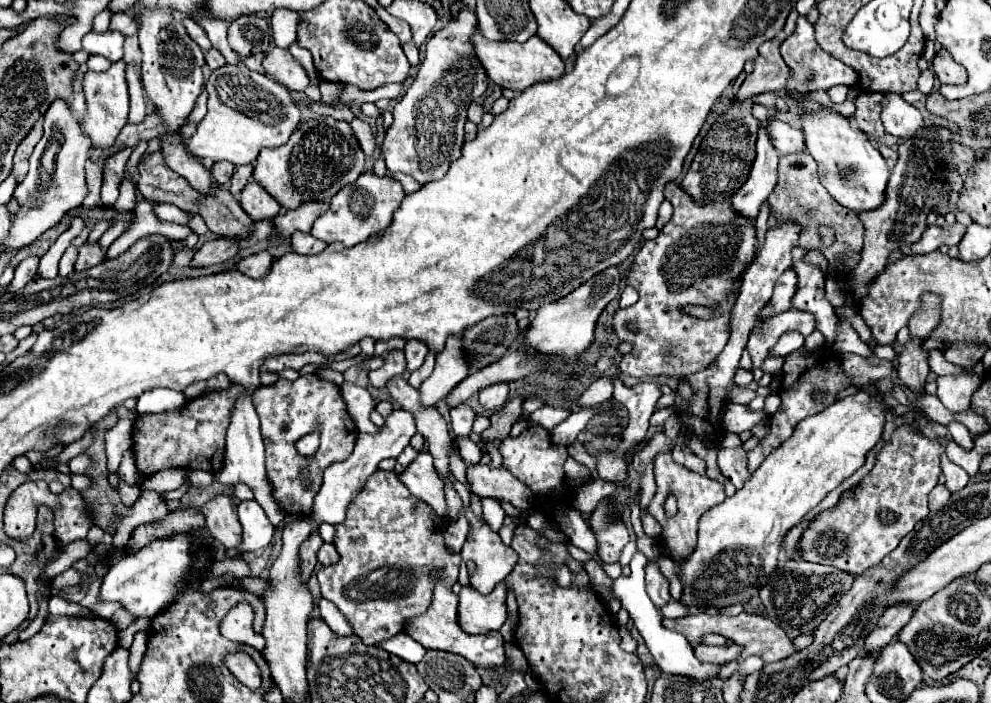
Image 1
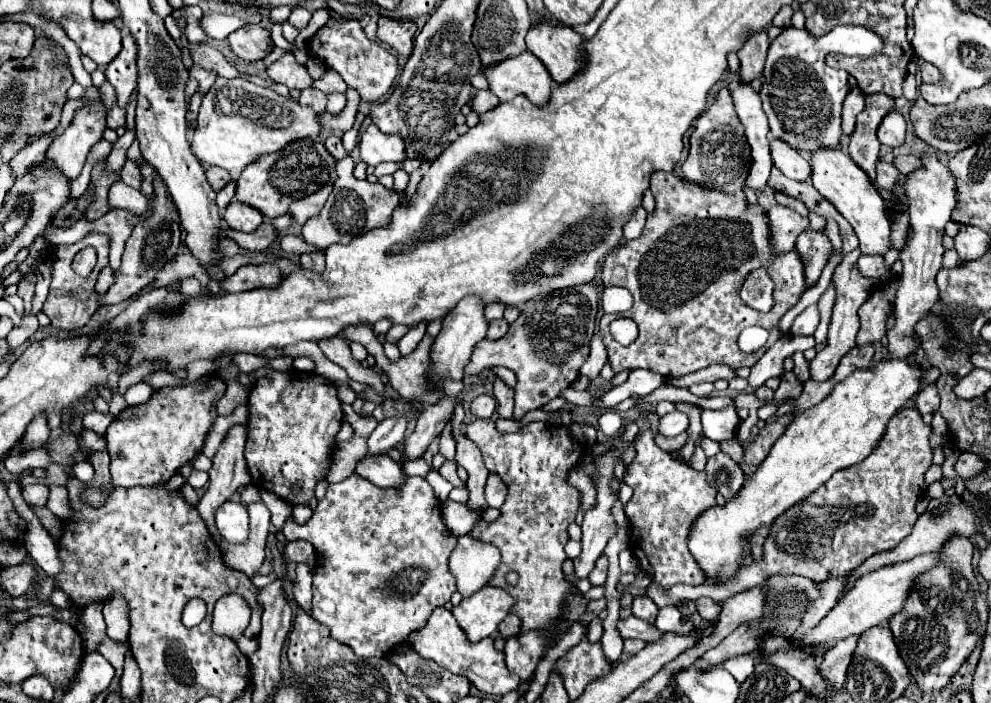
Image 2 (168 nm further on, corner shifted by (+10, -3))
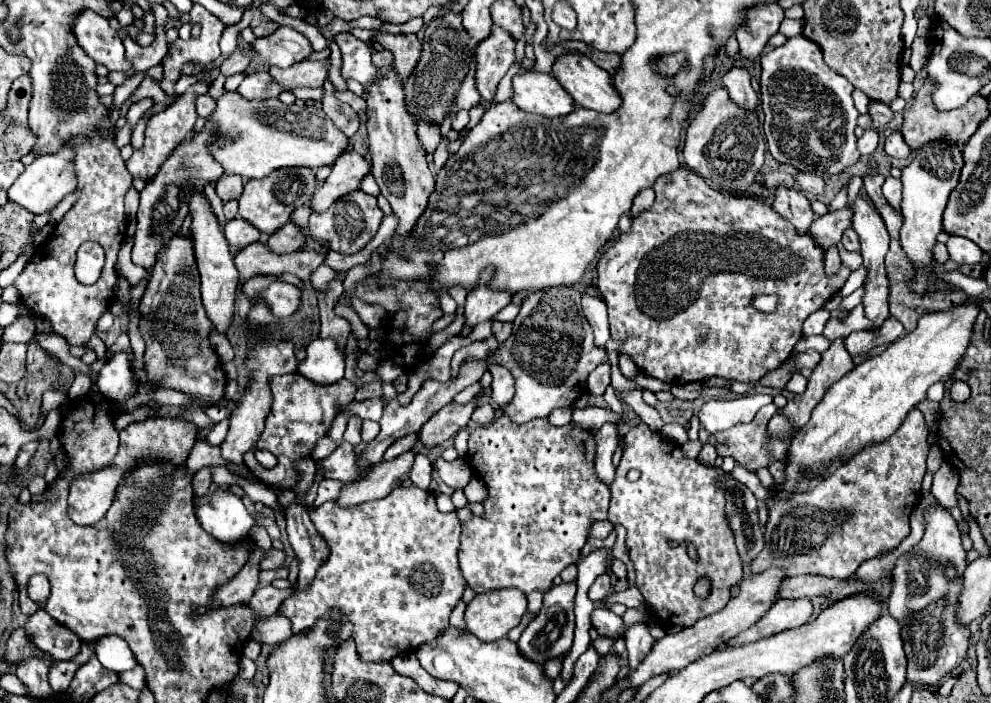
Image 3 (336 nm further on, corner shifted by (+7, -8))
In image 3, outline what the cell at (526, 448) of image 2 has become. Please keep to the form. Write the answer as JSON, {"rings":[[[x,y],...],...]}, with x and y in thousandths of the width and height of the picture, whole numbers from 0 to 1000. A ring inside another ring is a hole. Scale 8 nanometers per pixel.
{"rings":[[[511,592],[498,597],[492,606],[480,606],[474,612],[474,623],[472,623],[472,657],[478,666],[478,671],[488,683],[490,694],[492,694],[492,708],[488,711],[488,723],[490,723],[490,737],[482,737],[478,734],[476,740],[472,740],[470,745],[466,745],[466,765],[464,765],[464,785],[462,785],[462,797],[464,797],[464,811],[468,825],[472,828],[472,834],[480,842],[480,845],[488,845],[492,839],[505,839],[505,836],[523,836],[529,845],[535,845],[539,839],[551,845],[557,834],[559,834],[559,822],[575,802],[581,802],[581,797],[585,794],[585,782],[591,774],[593,765],[593,754],[595,745],[599,740],[612,740],[614,731],[614,714],[616,714],[616,697],[614,691],[601,677],[599,671],[599,617],[581,606],[581,603],[573,603],[567,609],[557,606],[551,595],[541,595],[535,597],[533,603],[517,603]]]}

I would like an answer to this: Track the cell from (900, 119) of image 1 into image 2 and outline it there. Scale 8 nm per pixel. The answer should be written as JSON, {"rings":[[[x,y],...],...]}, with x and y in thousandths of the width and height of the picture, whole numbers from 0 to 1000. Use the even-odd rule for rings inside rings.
{"rings":[[[899,158],[897,164],[893,164],[893,169],[889,172],[887,183],[885,183],[885,195],[889,201],[889,206],[895,209],[907,209],[913,201],[913,169],[909,161]]]}

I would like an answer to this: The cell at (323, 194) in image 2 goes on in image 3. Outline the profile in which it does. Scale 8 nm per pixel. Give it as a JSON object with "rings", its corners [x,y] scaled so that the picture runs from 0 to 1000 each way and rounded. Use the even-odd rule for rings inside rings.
{"rings":[[[347,216],[341,222],[333,250],[319,267],[315,279],[315,302],[327,302],[331,299],[339,282],[361,270],[363,256],[373,245],[373,233],[367,222],[359,216]]]}

